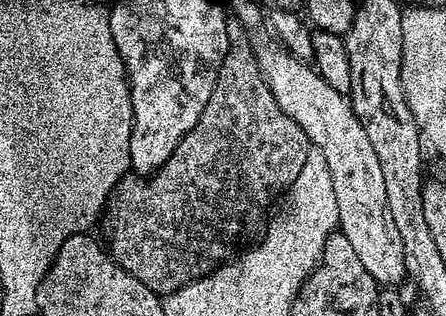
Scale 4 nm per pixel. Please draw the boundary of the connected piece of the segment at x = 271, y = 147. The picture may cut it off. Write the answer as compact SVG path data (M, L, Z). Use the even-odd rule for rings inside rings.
M227 18L226 24L230 48L220 65L212 97L208 97L208 105L200 113L200 121L178 142L159 171L149 177L123 179L114 188L104 211L104 243L115 263L160 297L170 295L180 283L207 271L226 255L238 236L262 216L267 199L294 178L312 149L304 129L276 105L276 97L272 97L272 89L268 89L260 73L260 65L256 65L251 36L236 18Z

